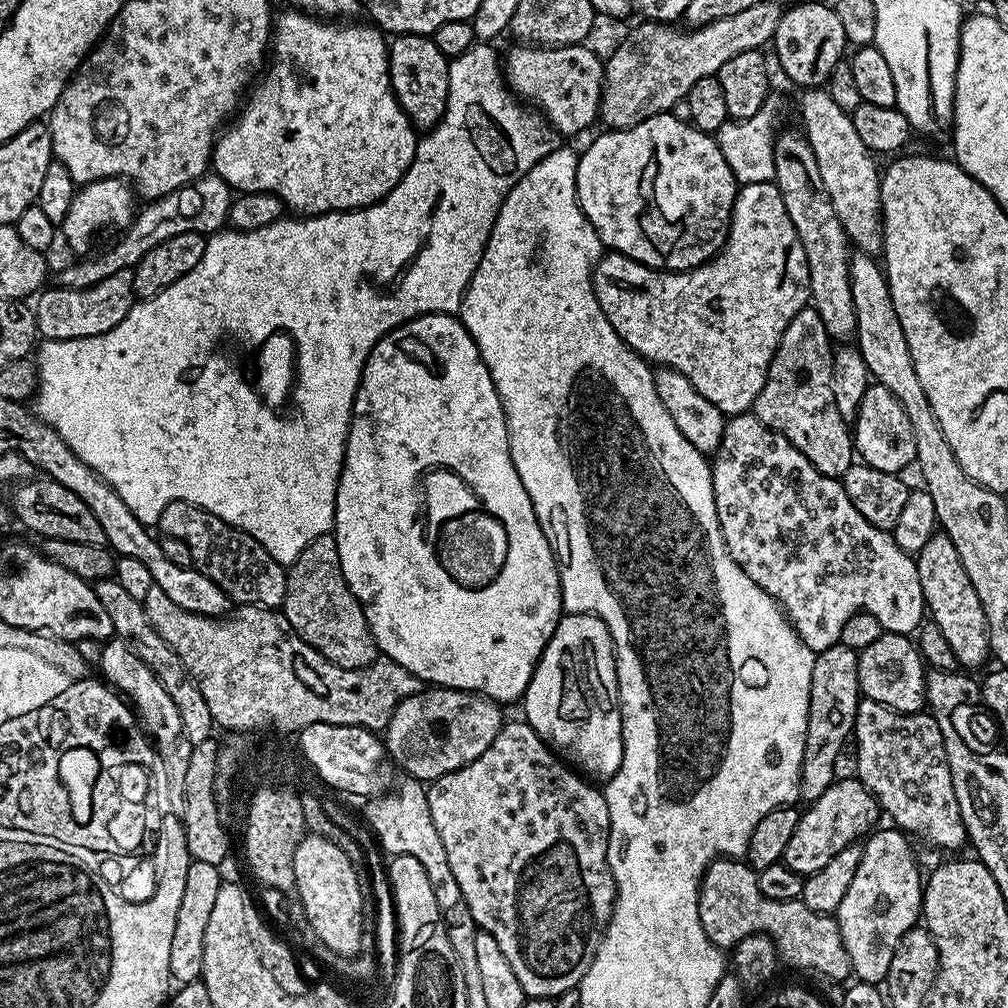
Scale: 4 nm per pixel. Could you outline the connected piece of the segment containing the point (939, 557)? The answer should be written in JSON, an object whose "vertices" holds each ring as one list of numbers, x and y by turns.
{"vertices":[[937,530,926,542,926,546,922,546,922,550,915,553,914,559,931,623,936,624,938,630,942,630,945,635,946,642,950,642,956,663,961,669,972,670,968,668,978,667,990,656,986,614,970,582,970,574,966,574,966,566,962,566,962,558,958,558,958,549,954,542,950,542,950,538,942,530]]}

